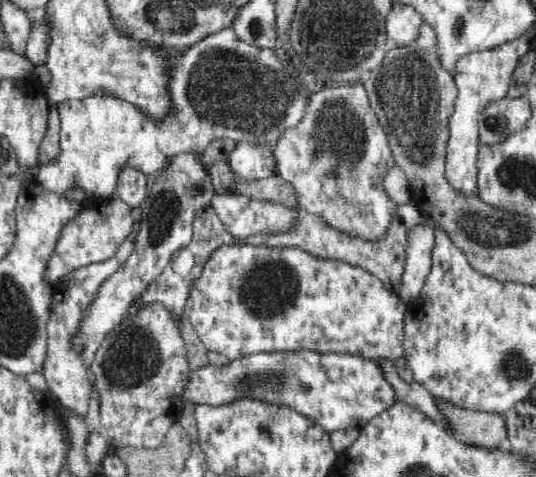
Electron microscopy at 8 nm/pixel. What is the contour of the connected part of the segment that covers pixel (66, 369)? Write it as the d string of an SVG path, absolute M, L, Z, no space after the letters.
M128 240L124 241L124 243L121 243L113 259L76 269L52 285L51 292L53 301L47 321L47 350L46 357L43 361L42 372L48 388L56 392L56 400L68 406L68 408L74 410L74 412L84 414L84 416L88 413L90 398L94 397L91 376L88 373L88 369L84 366L84 352L74 352L69 346L69 339L75 332L82 313L84 313L90 303L94 301L93 299L98 286L102 281L106 281L111 274L116 273L116 271L123 266L134 252L134 249L134 242Z

